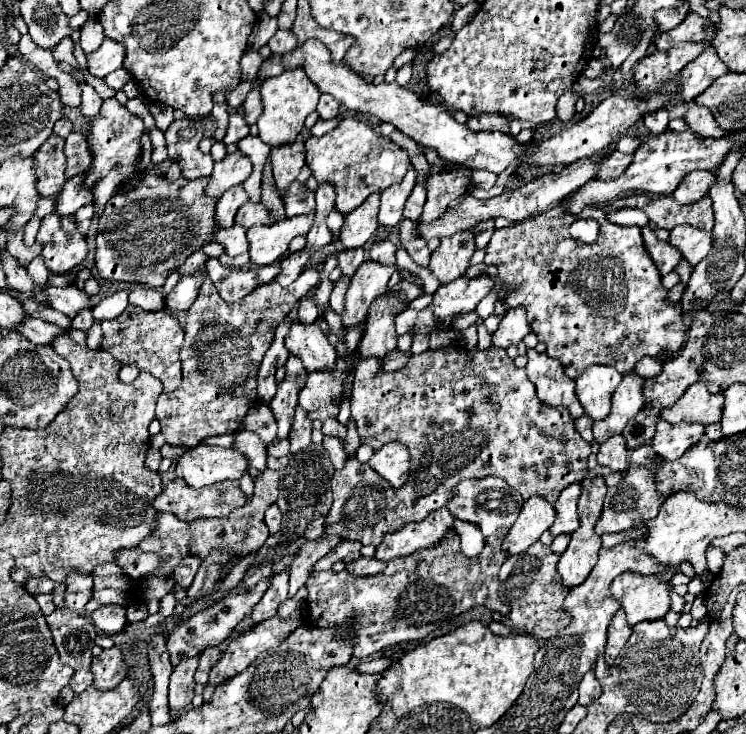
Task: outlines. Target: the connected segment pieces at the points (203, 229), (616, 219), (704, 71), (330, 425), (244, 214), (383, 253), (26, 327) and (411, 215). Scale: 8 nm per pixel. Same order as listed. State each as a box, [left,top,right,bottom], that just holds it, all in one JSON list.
[[95,175,217,287],[607,207,649,227],[679,47,729,103],[323,419,347,439],[235,201,275,229],[369,239,395,263],[17,317,65,345],[403,185,425,221]]

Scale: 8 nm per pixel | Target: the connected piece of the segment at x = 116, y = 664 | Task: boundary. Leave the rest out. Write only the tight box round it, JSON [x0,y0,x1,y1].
[91,647,127,691]

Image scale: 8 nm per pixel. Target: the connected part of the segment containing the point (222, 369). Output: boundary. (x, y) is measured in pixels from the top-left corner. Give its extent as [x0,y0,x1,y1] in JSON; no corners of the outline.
[157,267,319,447]

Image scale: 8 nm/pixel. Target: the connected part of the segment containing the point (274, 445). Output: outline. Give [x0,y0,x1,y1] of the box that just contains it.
[266,437,290,458]

